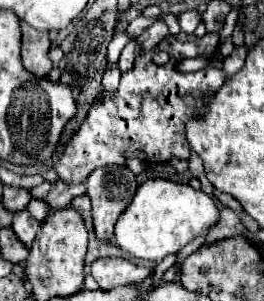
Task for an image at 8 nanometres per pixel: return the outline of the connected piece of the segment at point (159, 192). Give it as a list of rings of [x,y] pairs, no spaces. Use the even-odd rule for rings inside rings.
[[[147,179],[137,187],[137,195],[115,223],[115,243],[121,251],[137,259],[161,261],[169,253],[177,253],[193,237],[213,227],[219,219],[215,201],[203,191],[185,183],[167,179]]]

